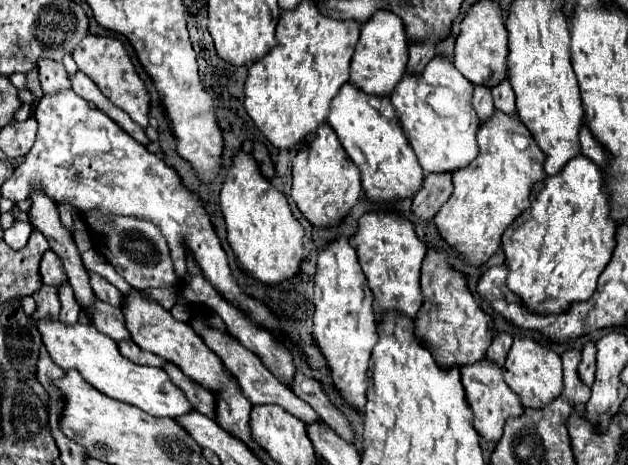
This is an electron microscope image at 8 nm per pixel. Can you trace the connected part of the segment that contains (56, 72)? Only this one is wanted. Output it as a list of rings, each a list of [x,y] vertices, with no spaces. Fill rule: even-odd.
[[[38,59],[38,75],[42,81],[44,93],[56,93],[62,89],[70,89],[68,73],[60,61]]]

